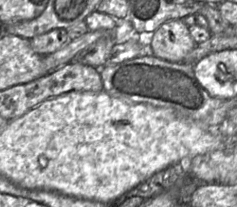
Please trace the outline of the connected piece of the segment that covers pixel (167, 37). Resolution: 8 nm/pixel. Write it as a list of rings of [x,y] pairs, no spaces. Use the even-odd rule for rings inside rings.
[[[182,19],[163,23],[150,36],[150,54],[170,62],[183,62],[195,45]]]

